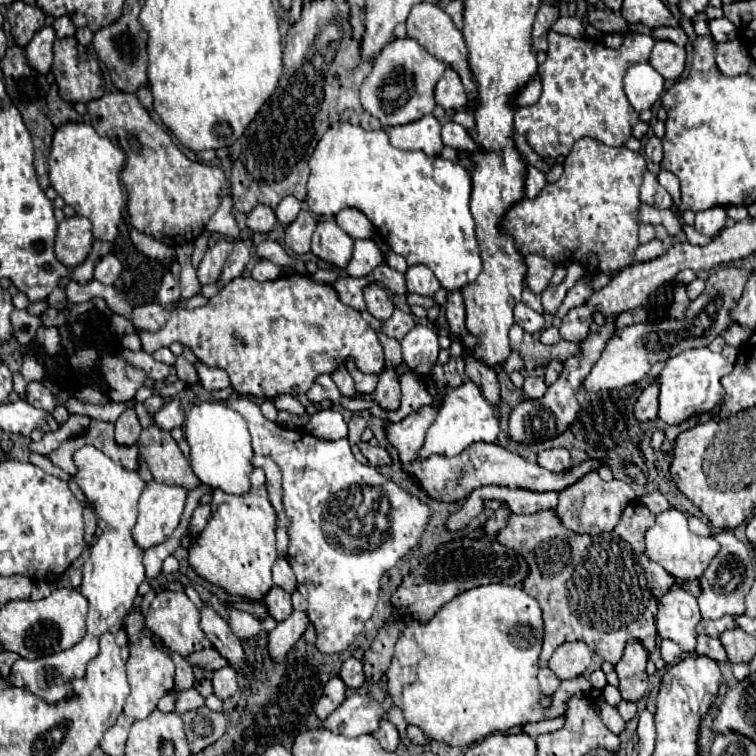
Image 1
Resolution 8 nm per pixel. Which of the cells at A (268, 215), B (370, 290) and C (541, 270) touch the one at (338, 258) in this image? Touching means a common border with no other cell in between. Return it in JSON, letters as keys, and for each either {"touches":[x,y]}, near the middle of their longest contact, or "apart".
{"A":"apart","B":"apart","C":"apart"}

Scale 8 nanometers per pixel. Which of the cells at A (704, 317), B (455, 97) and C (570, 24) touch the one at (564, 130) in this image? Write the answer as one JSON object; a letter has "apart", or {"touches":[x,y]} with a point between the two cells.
{"A":"apart","B":"apart","C":{"touches":[567,34]}}

